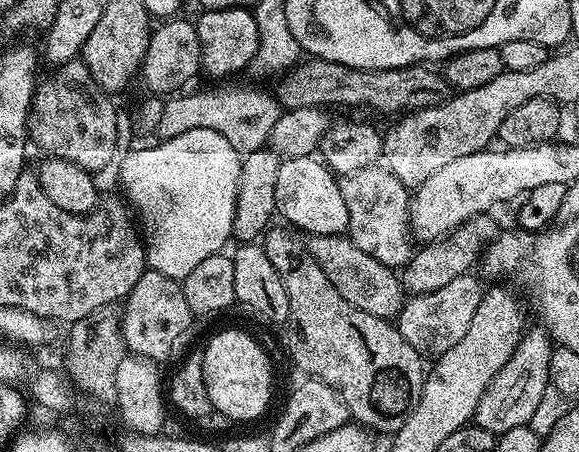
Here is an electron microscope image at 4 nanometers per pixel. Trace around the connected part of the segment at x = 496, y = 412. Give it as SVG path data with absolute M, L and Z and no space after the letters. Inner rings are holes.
M542 326L529 327L520 337L520 344L514 350L510 362L498 370L498 374L486 386L482 398L476 407L474 422L482 430L494 433L514 430L514 426L530 424L534 410L545 393L547 375L550 374L550 360L554 349L554 341Z

